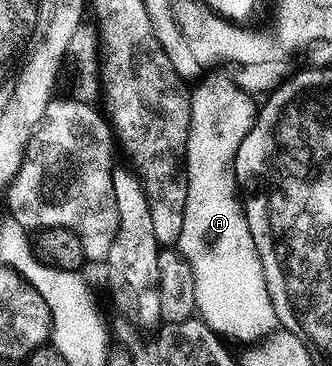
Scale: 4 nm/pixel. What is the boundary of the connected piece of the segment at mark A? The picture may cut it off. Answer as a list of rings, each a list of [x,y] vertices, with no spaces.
[[[217,73],[206,74],[189,97],[191,125],[185,150],[187,209],[183,209],[183,233],[179,233],[175,247],[194,273],[196,314],[226,340],[238,339],[253,345],[279,327],[233,173],[235,153],[239,153],[243,137],[253,128],[258,104],[253,103],[254,96],[244,91],[236,78],[213,74]]]

